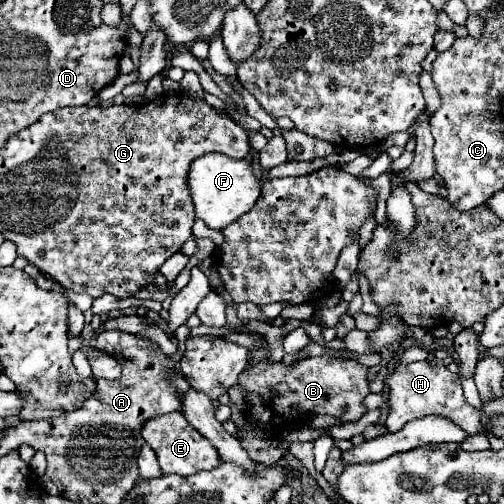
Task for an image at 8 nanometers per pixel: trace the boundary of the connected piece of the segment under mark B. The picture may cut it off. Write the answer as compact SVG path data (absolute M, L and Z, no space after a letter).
M259 345L251 351L251 369L239 375L239 387L245 391L245 425L237 427L235 437L243 443L243 449L247 449L249 457L255 463L273 465L281 461L281 457L287 455L287 449L283 445L269 445L267 437L275 437L281 431L293 429L293 425L303 425L303 421L315 417L315 415L331 415L339 419L341 423L355 423L359 421L367 409L363 405L363 399L371 393L369 381L367 381L367 367L359 365L353 359L335 359L327 355L319 357L307 357L301 359L295 365L281 365L281 363L269 363L267 359L267 345Z

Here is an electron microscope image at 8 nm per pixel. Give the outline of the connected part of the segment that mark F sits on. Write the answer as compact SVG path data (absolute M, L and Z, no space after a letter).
M207 153L205 157L195 159L189 169L189 191L197 217L203 219L211 229L223 229L253 209L261 195L261 181L255 177L251 161Z

